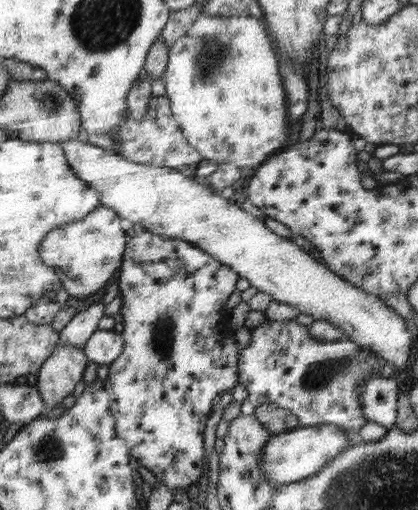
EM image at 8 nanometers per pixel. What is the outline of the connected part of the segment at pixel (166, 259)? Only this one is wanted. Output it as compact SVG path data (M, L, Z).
M145 230L139 234L139 237L135 235L131 238L131 243L127 244L122 268L116 275L115 281L118 282L118 291L121 293L120 297L122 297L118 319L123 324L121 335L124 347L121 356L109 365L109 375L104 383L108 393L111 394L110 411L114 417L119 417L119 437L123 437L127 441L136 462L149 469L158 479L158 482L161 482L171 491L187 491L191 485L201 481L205 465L207 465L205 457L203 457L205 455L205 449L203 449L205 421L211 415L215 397L232 393L232 390L239 383L238 364L241 349L239 349L239 344L227 327L227 301L229 301L231 293L235 291L235 283L239 281L237 274L230 266L223 264L218 258L211 256L206 250L199 249L199 246L194 246L191 242L181 241L181 238L161 236L161 234Z

